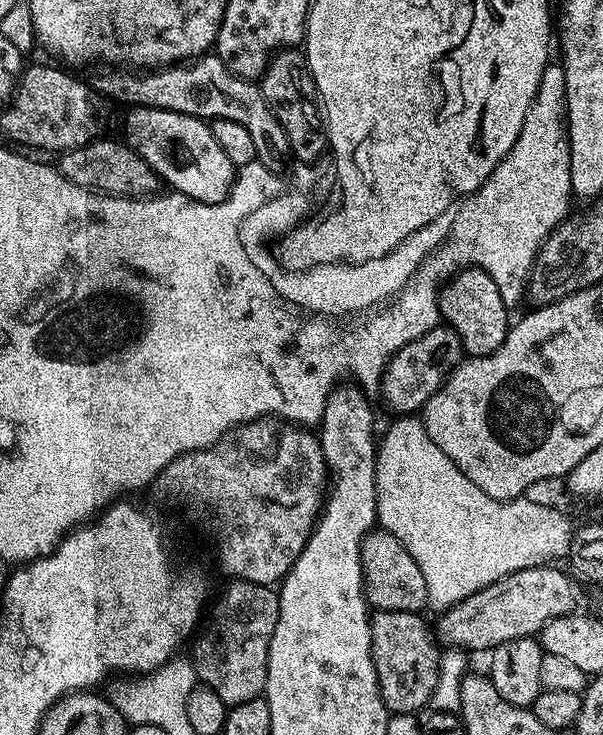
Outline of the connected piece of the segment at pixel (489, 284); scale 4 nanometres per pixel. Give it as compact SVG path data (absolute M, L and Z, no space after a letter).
M461 267L441 287L438 299L441 317L447 321L459 341L464 342L464 348L468 351L469 357L488 356L498 346L502 346L510 327L510 319L508 320L510 308L505 304L494 278L490 278L490 274L485 268Z

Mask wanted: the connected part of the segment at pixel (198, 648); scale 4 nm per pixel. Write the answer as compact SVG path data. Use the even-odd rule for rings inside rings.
M248 578L232 582L205 618L204 629L199 629L191 641L190 659L197 681L212 688L225 705L253 700L265 691L270 644L280 617L279 595L270 589L267 583L255 583Z

